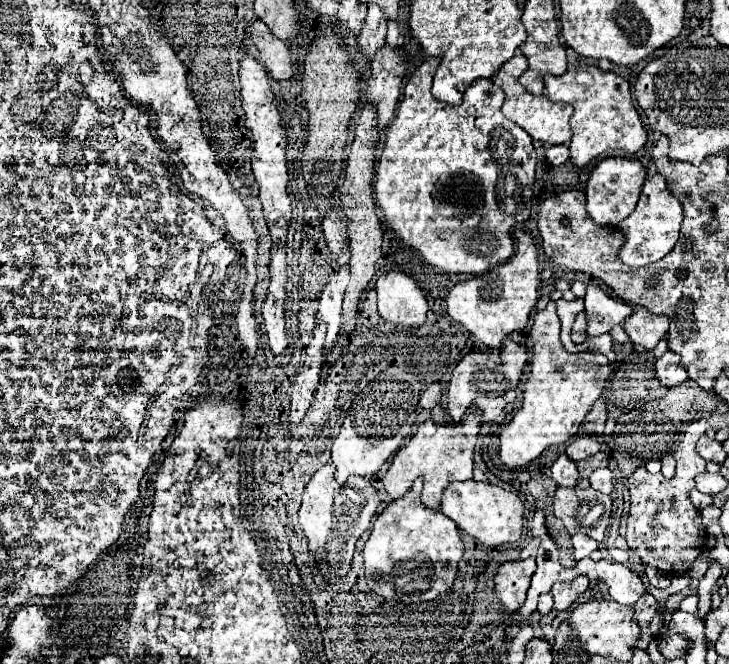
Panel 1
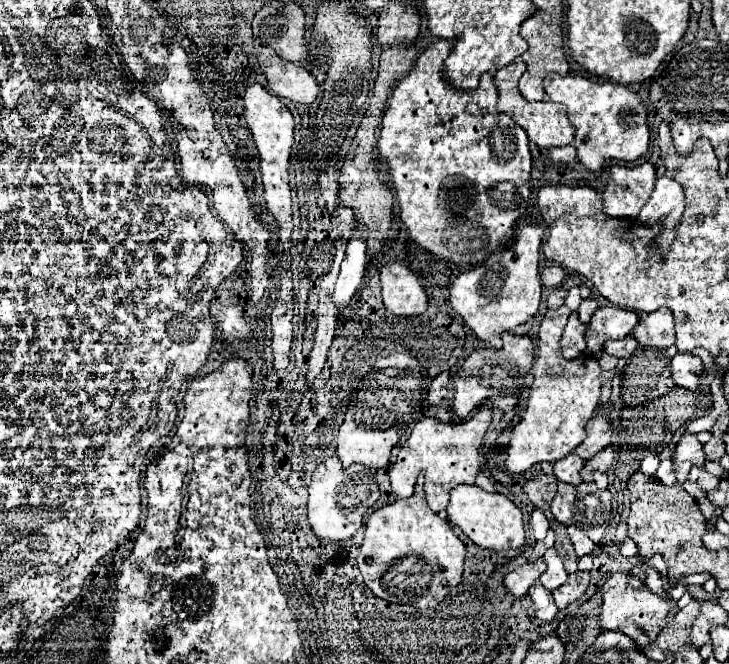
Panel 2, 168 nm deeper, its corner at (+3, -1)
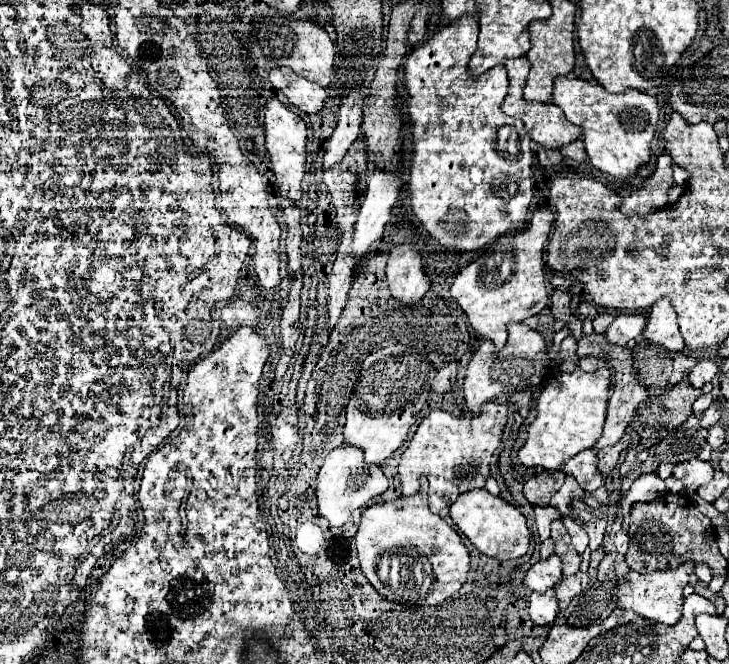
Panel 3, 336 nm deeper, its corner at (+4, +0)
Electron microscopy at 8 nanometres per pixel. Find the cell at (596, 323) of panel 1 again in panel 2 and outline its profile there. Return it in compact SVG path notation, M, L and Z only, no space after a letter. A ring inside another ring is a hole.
M600 306L586 330L588 352L596 354L602 350L606 340L618 340L632 332L638 324L638 314L634 310L616 308L616 306Z

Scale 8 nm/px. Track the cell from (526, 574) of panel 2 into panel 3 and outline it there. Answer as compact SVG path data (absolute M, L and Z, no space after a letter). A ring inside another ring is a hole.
M551 555L549 559L545 561L539 561L537 565L533 565L529 571L527 571L527 577L525 577L525 585L533 591L547 591L551 587L557 587L563 579L563 573L561 573L561 559L557 555Z

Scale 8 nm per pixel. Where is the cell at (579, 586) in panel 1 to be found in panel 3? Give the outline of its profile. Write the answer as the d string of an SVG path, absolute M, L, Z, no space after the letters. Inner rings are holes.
M577 571L575 575L569 575L569 577L563 577L563 581L557 585L557 599L559 599L559 607L561 609L567 609L571 599L575 595L579 595L589 583L589 575L583 573L583 571Z

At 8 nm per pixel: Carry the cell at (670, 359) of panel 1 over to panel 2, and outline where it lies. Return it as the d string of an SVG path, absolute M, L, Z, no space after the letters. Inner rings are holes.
M678 352L672 362L670 362L670 368L672 368L672 380L676 386L682 386L686 390L698 390L698 382L696 382L696 376L702 372L704 364L700 360L700 356L694 356L690 352Z

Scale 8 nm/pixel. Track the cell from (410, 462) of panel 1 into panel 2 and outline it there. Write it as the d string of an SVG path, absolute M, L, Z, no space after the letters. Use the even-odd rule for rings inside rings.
M487 406L481 407L470 420L459 423L444 423L436 418L422 418L414 426L410 438L400 448L396 462L388 470L394 496L410 498L414 492L416 478L424 470L426 472L424 492L426 492L428 506L434 512L442 512L448 504L448 492L454 486L474 484L474 478L480 472L478 448L482 444L482 436L487 431L490 420L492 420L492 412L488 410Z

